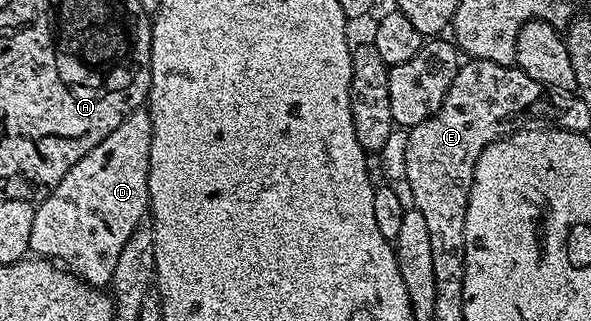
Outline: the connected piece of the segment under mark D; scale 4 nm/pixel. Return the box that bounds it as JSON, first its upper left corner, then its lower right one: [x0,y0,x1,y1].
[30,111,152,289]

